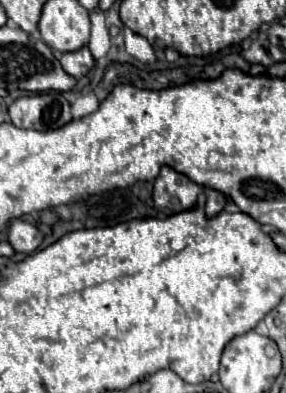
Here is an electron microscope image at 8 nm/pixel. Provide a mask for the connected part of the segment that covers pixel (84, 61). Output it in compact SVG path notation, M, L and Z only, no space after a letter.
M83 46L83 48L75 50L75 52L63 54L61 66L63 66L63 70L65 70L67 74L79 78L79 76L87 76L87 74L95 68L95 58L91 56L89 48Z

